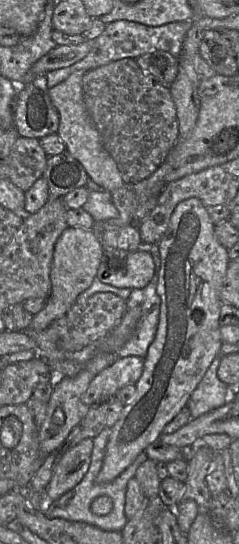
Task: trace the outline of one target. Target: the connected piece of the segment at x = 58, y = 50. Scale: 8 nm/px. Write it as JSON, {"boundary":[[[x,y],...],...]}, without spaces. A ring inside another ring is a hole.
{"boundary":[[[86,39],[77,45],[57,45],[30,68],[30,77],[45,76],[48,72],[69,67],[82,59],[94,48],[94,42]]]}

